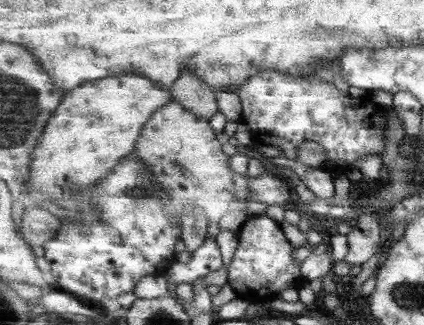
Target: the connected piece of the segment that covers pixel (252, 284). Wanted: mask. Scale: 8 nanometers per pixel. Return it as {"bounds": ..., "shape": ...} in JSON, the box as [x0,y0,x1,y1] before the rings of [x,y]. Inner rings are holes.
{"bounds":[227,217,307,303],"shape":[[[270,217],[250,218],[241,230],[238,247],[235,258],[227,267],[228,282],[239,297],[250,303],[265,303],[278,297],[289,285],[299,287],[307,281],[302,267],[298,266],[297,249],[286,239],[281,225]]]}

